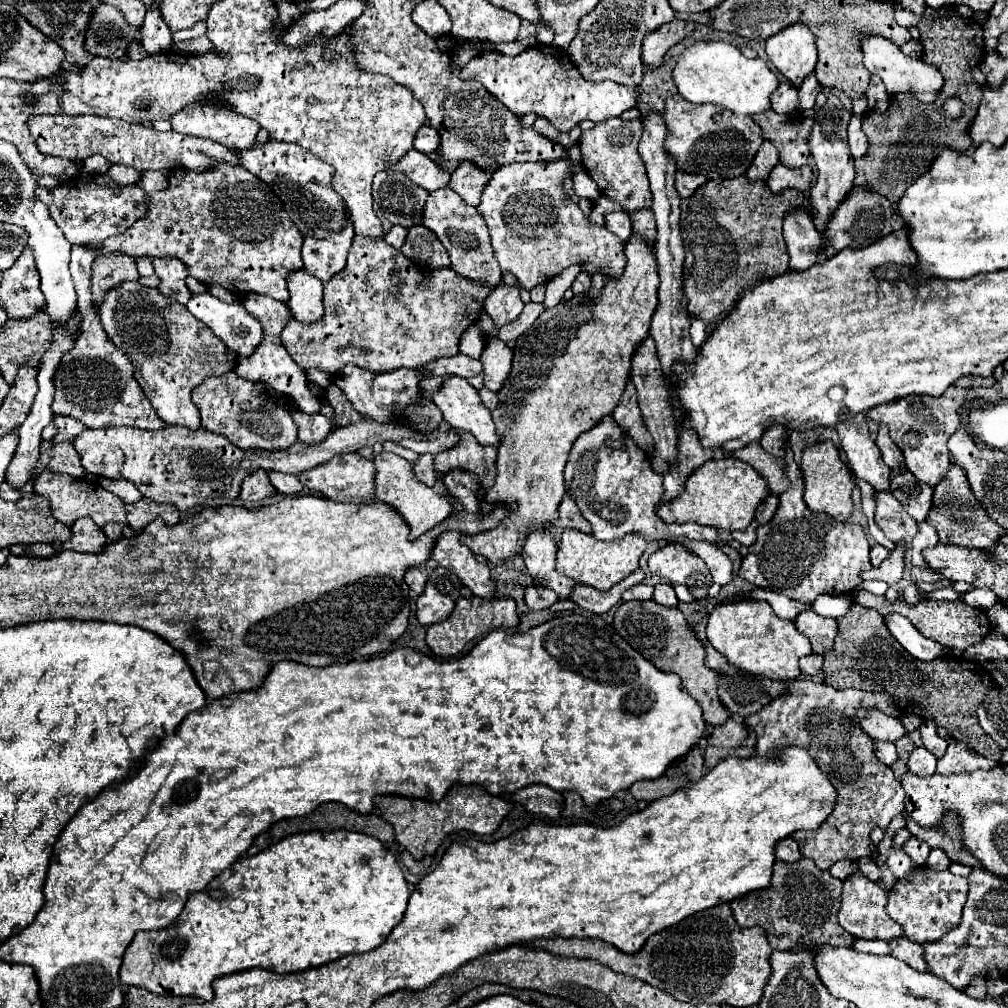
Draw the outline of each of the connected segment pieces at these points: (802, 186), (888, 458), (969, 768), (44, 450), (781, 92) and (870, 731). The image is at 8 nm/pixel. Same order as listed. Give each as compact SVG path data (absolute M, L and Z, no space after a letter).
M776 164L774 170L770 172L770 178L766 180L772 192L780 192L786 188L796 188L804 192L810 188L810 182L812 182L812 170L808 164L802 168L788 168L784 164Z
M880 426L876 444L878 444L878 448L882 450L882 456L884 456L886 466L890 466L892 470L896 470L896 464L904 464L904 456L902 456L902 452L900 452L900 448L890 440L886 426Z
M948 740L948 748L942 758L938 758L936 774L966 774L976 770L990 770L996 768L998 762L992 758L984 758L978 752L974 752L970 746L966 746L960 740Z
M46 440L40 444L40 458L34 466L34 476L44 470L50 470L54 474L68 474L74 478L82 478L86 474L80 466L80 456L72 448L72 444L50 444Z
M782 82L778 90L772 94L772 110L778 114L796 112L798 110L798 88Z
M860 708L856 712L856 720L860 724L860 728L874 740L888 740L894 742L900 736L906 734L906 730L902 728L898 718L886 716L884 712L878 710L870 710L870 708Z

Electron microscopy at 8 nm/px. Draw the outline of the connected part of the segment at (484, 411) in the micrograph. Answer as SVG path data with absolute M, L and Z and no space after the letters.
M446 378L442 388L432 394L432 402L442 410L444 420L452 428L470 432L480 444L498 446L500 440L488 408L482 404L478 390L472 388L464 378Z

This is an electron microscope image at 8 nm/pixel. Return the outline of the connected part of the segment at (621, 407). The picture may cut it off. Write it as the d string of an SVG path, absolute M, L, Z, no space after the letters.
M630 380L626 384L626 390L622 394L622 400L616 406L616 410L612 412L612 416L622 426L622 430L626 430L632 436L632 440L640 448L644 448L646 454L652 454L654 452L654 448L652 448L652 436L650 436L650 432L644 426L640 408L636 404L636 390L634 390L634 384Z

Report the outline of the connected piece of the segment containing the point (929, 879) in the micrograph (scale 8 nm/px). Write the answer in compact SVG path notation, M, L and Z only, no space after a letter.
M926 866L916 868L910 876L904 876L894 884L888 896L886 910L894 922L904 928L904 936L912 942L934 942L948 934L954 926L960 924L962 908L968 896L968 880L954 876L950 870L934 872Z

